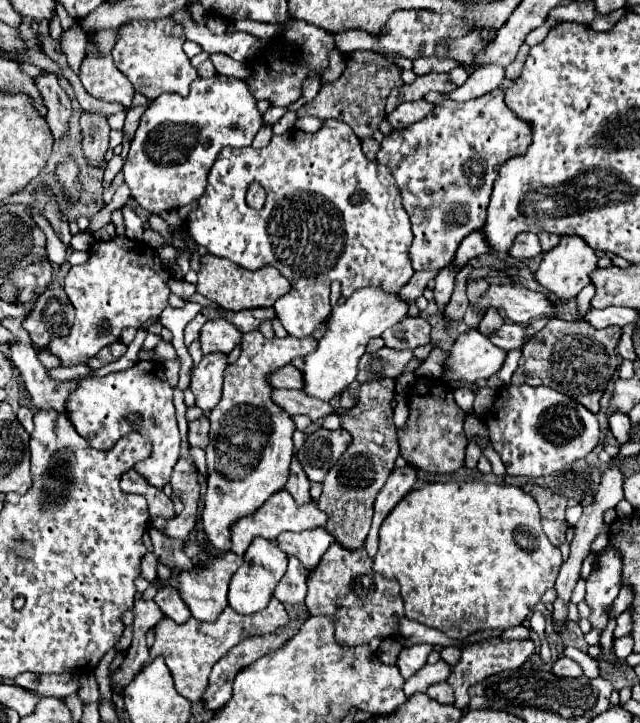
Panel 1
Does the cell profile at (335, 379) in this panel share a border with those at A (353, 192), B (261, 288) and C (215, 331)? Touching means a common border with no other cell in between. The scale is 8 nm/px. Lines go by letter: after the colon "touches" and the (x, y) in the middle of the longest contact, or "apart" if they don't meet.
A: touches (371, 285)
B: apart
C: apart

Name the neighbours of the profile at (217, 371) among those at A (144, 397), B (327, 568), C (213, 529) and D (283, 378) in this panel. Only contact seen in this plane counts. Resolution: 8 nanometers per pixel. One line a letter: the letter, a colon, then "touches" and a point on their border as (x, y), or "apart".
A: apart
B: apart
C: touches (221, 390)
D: apart

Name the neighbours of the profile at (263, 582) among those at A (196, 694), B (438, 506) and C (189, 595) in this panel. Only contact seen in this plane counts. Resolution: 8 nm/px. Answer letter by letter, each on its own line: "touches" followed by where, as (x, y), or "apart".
A: touches (249, 613)
B: apart
C: touches (230, 580)

